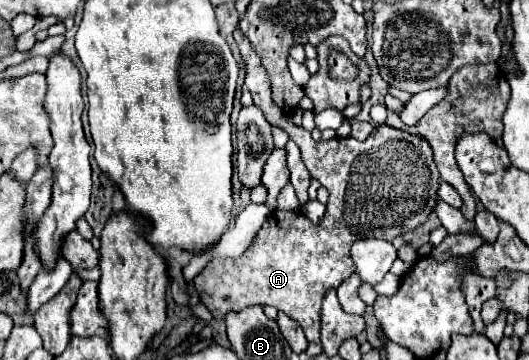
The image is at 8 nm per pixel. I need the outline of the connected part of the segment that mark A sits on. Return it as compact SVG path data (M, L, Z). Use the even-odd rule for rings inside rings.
M239 26L233 36L247 64L245 86L251 90L253 102L265 112L265 118L273 126L285 130L299 146L311 176L317 178L331 196L319 224L311 224L311 220L297 210L271 212L271 226L269 222L261 226L241 258L225 262L209 260L195 276L193 284L201 304L207 306L215 320L225 320L227 312L237 312L249 304L269 304L297 320L309 342L319 342L319 312L325 292L337 288L355 272L349 254L351 244L361 238L383 238L391 242L395 236L419 226L433 212L433 202L437 202L439 170L433 162L431 146L423 138L391 126L375 128L363 142L355 138L315 142L305 128L295 126L273 102L271 80Z

